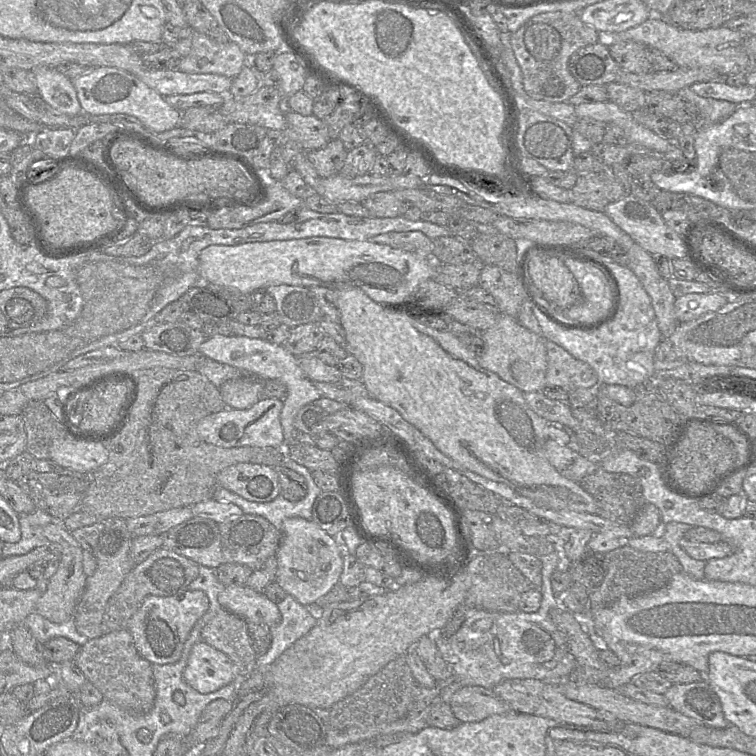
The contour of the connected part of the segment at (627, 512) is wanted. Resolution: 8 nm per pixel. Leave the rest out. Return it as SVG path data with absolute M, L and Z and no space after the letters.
M598 468L580 482L597 505L597 515L629 526L646 503L640 481L627 473L611 473Z

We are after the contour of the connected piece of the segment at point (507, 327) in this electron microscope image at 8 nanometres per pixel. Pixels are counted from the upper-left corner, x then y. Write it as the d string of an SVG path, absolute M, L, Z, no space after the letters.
M499 314L496 324L482 331L482 340L485 348L480 357L477 357L482 368L495 373L522 393L543 390L547 370L547 339L523 327L515 317Z

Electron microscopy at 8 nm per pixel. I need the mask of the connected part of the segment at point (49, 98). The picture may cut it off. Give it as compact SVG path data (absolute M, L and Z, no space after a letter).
M41 66L31 70L37 84L38 95L53 109L76 116L82 113L72 80L55 69Z

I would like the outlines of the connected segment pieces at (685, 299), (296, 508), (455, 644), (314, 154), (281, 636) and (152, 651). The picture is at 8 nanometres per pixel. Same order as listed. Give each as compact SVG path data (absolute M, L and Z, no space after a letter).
M717 292L690 293L676 298L675 312L679 322L694 320L707 312L713 312L729 302L731 295Z
M287 454L284 458L283 466L294 470L305 478L307 493L299 501L289 501L283 495L279 494L270 502L253 502L221 486L216 488L213 499L220 502L233 503L239 506L244 514L262 516L279 530L282 530L283 522L287 518L301 517L311 520L313 503L322 490L316 485L312 477L312 472L307 467L293 461Z
M557 552L543 553L537 558L542 563L542 584L539 588L542 599L538 611L533 613L520 611L503 613L470 608L467 611L467 618L463 625L451 639L447 640L442 636L443 628L432 630L427 635L436 643L440 656L453 666L454 673L446 681L437 681L437 685L434 688L425 688L419 685L419 695L413 703L413 709L409 711L406 719L402 721L402 732L417 733L428 727L427 719L432 702L448 703L450 697L464 686L481 686L486 689L493 689L496 685L508 679L535 679L556 686L566 681L572 674L577 666L576 660L568 651L564 636L557 630L550 617L550 611L558 607L558 602L551 587L551 575L557 569L563 569L563 566L560 567Z
M333 138L321 149L305 153L318 174L326 178L340 173L347 150L339 138Z
M290 594L276 604L281 613L281 621L269 627L271 646L265 654L258 655L257 671L272 664L295 641L318 624L316 610L302 605Z
M187 589L172 596L150 595L130 618L126 629L132 635L139 654L150 663L175 663L182 657L193 627L207 612L209 606L209 598L200 590Z

